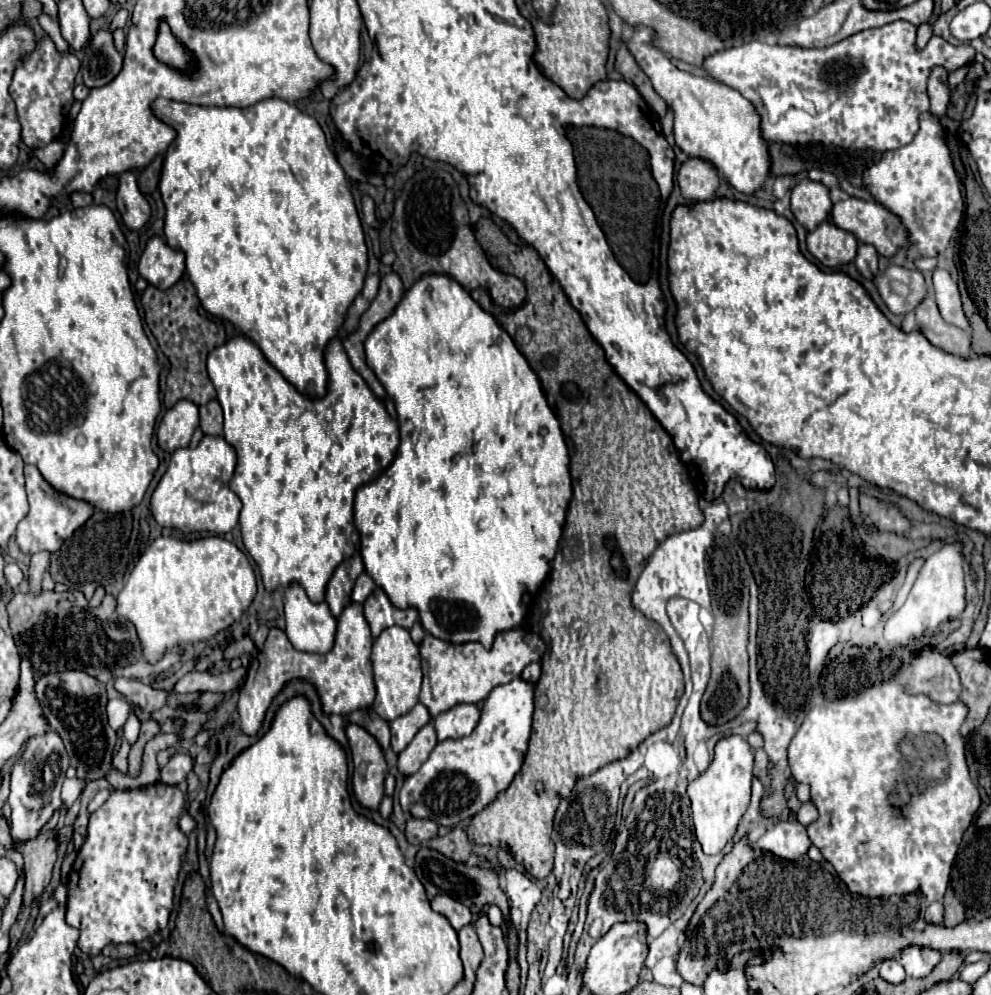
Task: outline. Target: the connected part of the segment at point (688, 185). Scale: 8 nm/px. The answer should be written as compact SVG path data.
M688 158L678 170L678 186L686 200L702 202L714 198L720 176L712 162L704 158Z

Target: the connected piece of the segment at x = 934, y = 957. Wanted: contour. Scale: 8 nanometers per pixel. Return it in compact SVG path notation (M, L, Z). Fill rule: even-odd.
M904 946L904 954L900 954L900 964L904 966L908 976L922 978L932 972L940 958L942 954L938 950L928 950L924 946Z

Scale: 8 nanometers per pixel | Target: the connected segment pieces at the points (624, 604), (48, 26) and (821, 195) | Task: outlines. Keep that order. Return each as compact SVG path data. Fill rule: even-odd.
M486 216L476 222L474 232L490 264L506 274L522 278L528 290L528 300L520 308L496 310L492 314L510 336L514 336L520 326L526 326L532 332L530 342L520 346L520 350L538 374L546 398L554 402L554 410L570 450L572 500L568 504L558 552L552 560L552 570L554 574L556 568L570 570L572 586L560 586L560 578L552 578L552 582L548 582L550 594L546 594L546 606L542 612L530 614L530 630L544 638L546 652L540 660L542 676L536 682L536 708L528 754L520 774L512 780L512 786L508 786L508 790L504 790L492 806L486 806L480 814L476 814L476 818L472 818L468 836L476 844L508 848L514 860L522 864L530 876L546 878L552 872L554 862L555 845L550 840L550 834L554 812L560 804L560 792L570 792L578 778L594 774L598 768L614 760L626 758L644 738L668 726L674 716L680 698L678 690L684 682L682 668L664 630L656 628L656 624L652 626L642 612L632 608L630 592L658 542L668 534L697 528L704 522L704 516L698 508L698 494L688 478L686 466L678 458L670 434L660 426L638 394L628 388L608 364L602 346L592 338L582 316L568 302L562 286L556 278L552 278L538 252L532 246L520 248L512 244L492 218ZM600 676L606 678L606 692L600 692Z
M40 14L40 18L38 18L38 22L40 22L40 26L42 26L42 30L52 38L52 42L56 44L56 48L62 52L62 54L66 54L70 48L68 48L68 44L66 44L66 40L62 38L62 34L60 34L60 28L58 28L58 22L56 20L52 20L48 14Z
M804 178L794 186L792 214L808 232L812 232L818 224L826 222L830 212L832 212L832 202L828 196L828 188L824 184Z

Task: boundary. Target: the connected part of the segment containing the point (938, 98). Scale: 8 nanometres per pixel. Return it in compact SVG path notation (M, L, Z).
M934 68L928 78L928 96L930 96L930 112L936 116L944 116L950 104L950 86L948 72L944 68Z

